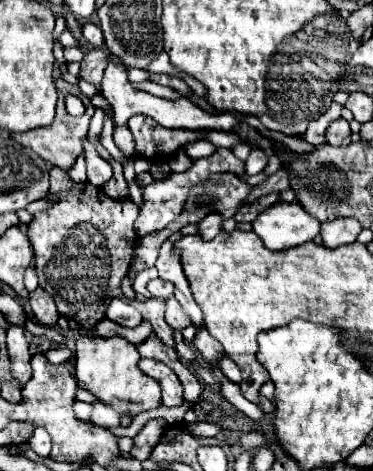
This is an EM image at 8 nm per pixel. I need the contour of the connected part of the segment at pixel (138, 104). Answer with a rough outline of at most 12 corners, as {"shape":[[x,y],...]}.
{"shape":[[111,56],[101,94],[113,108],[113,142],[127,160],[135,114],[165,128],[231,132],[231,112],[207,114],[187,98],[137,92]]}

